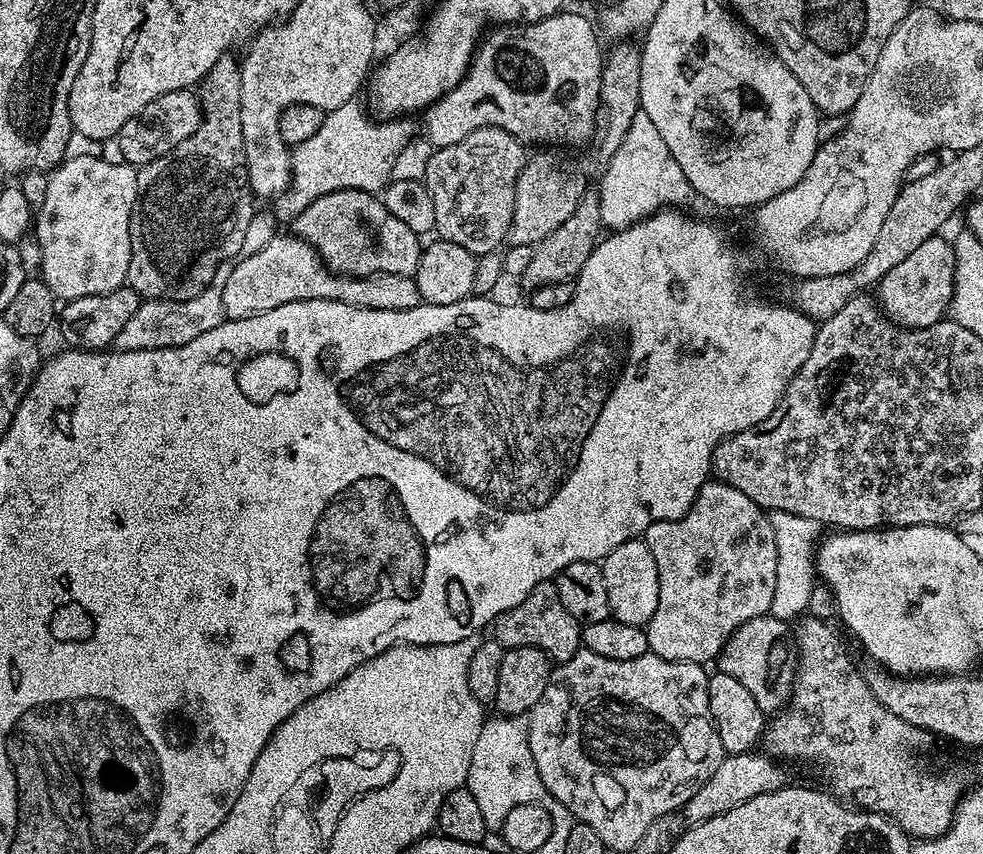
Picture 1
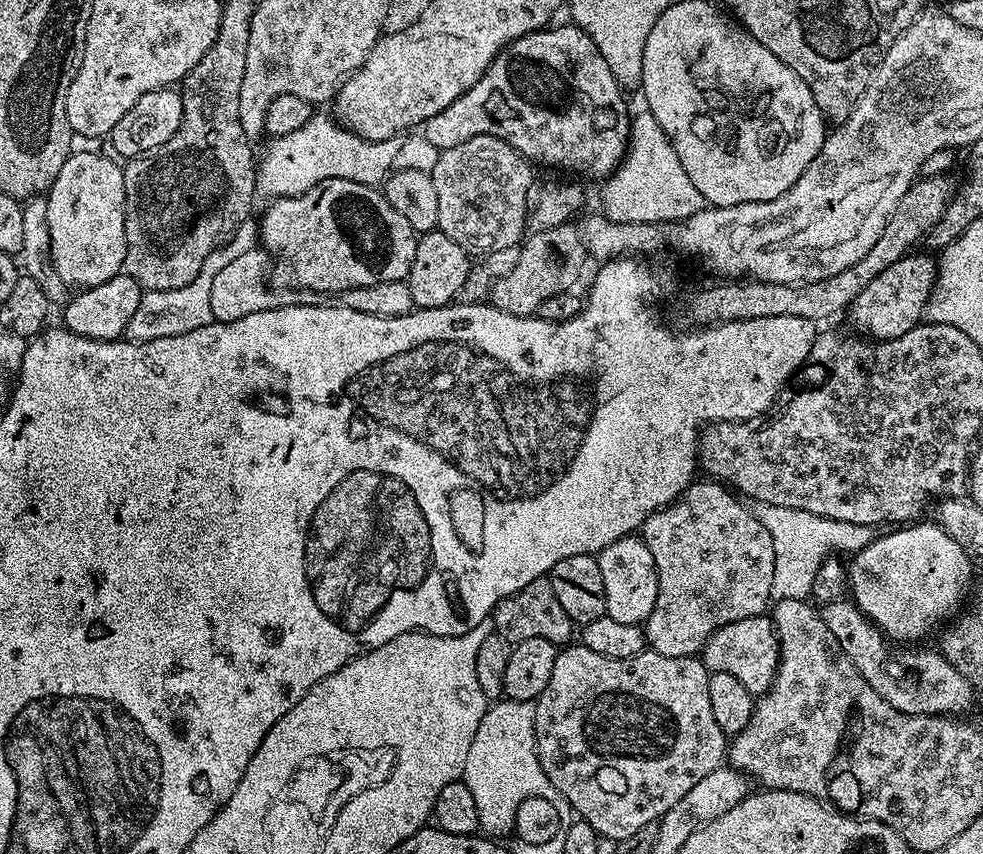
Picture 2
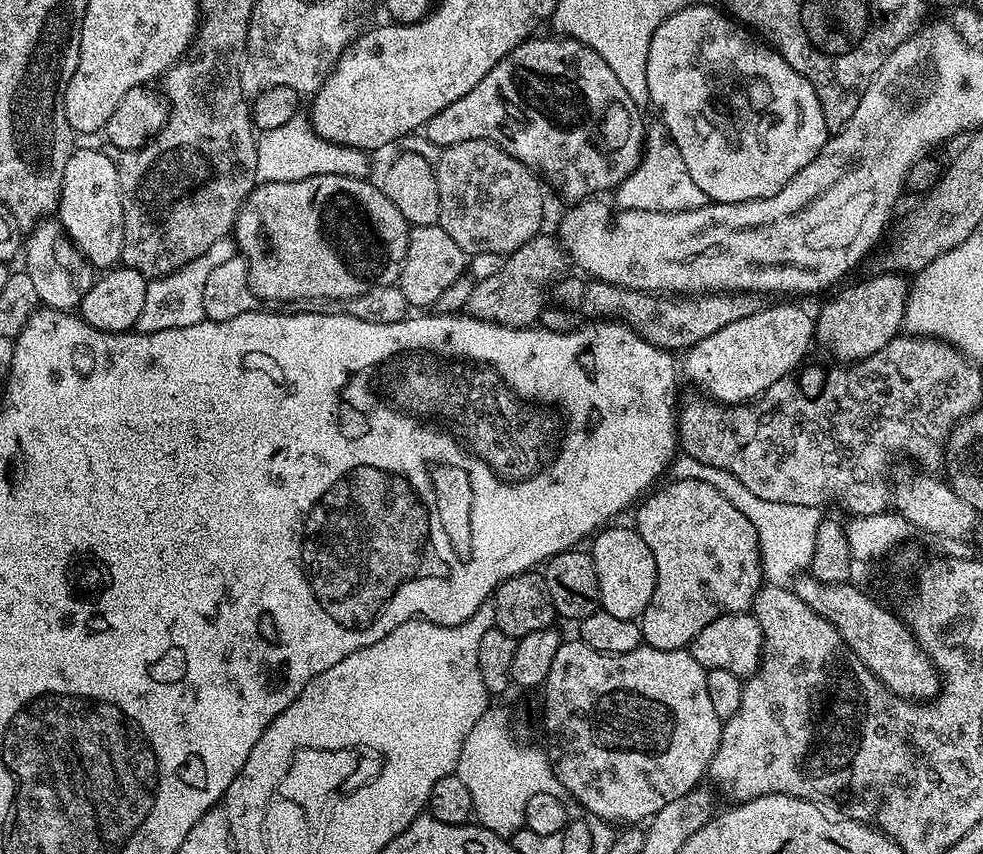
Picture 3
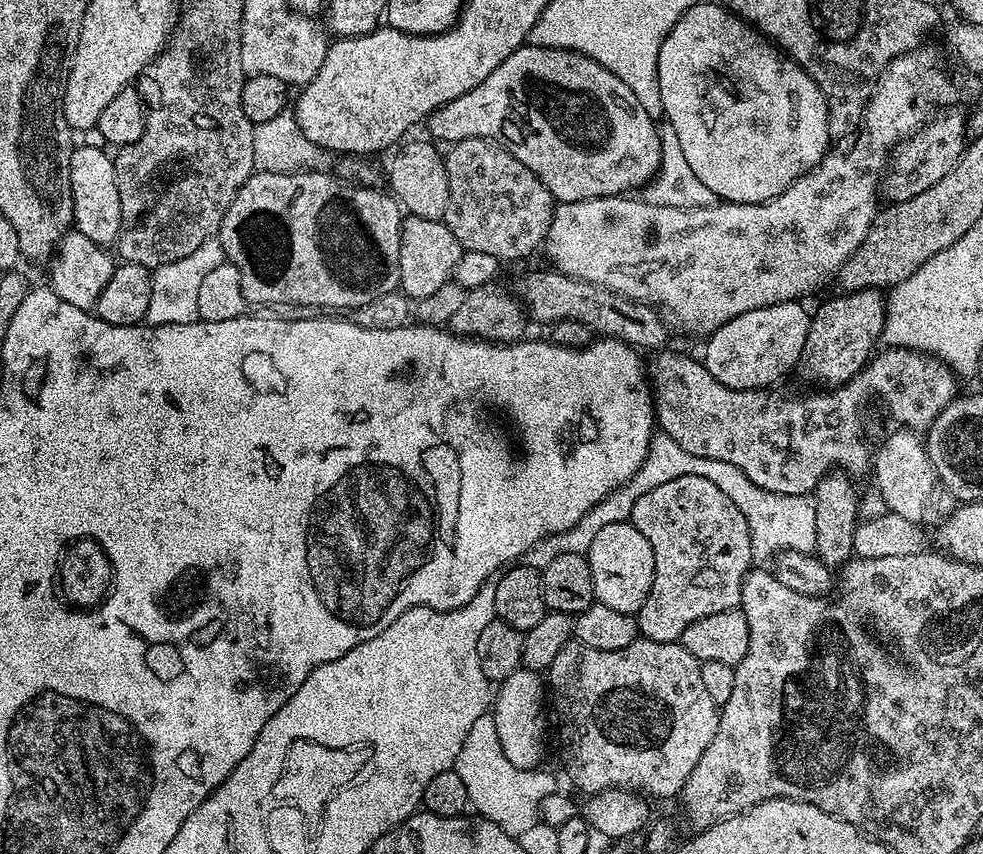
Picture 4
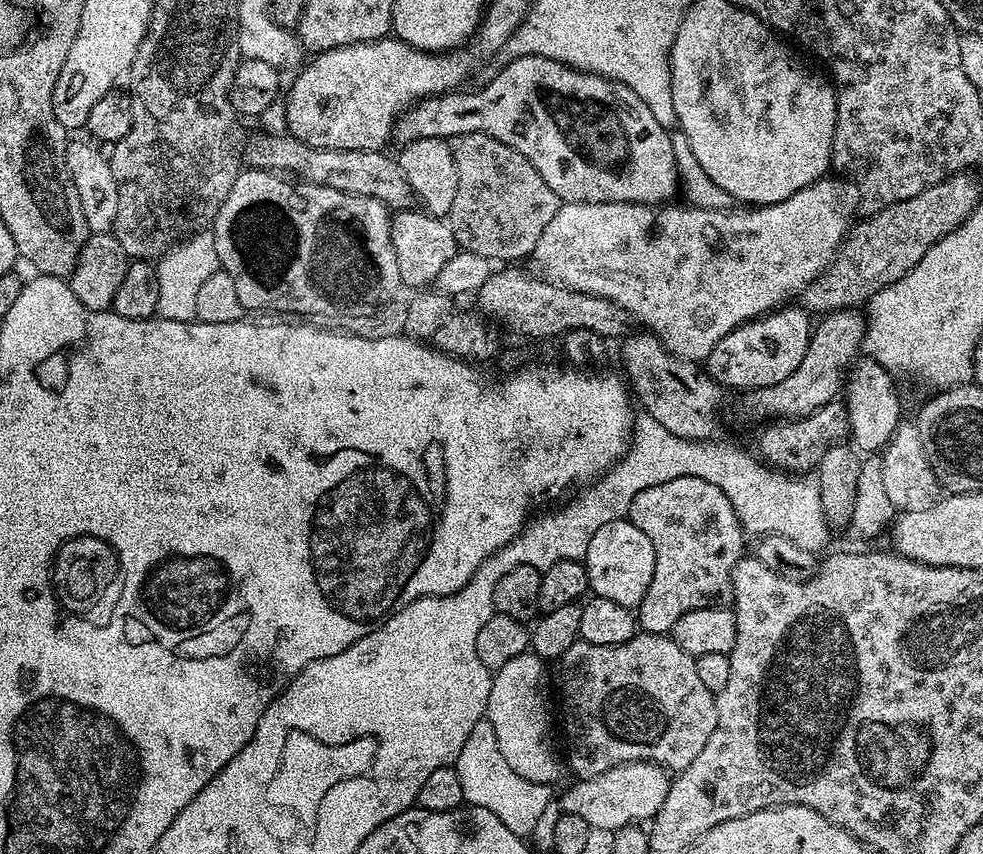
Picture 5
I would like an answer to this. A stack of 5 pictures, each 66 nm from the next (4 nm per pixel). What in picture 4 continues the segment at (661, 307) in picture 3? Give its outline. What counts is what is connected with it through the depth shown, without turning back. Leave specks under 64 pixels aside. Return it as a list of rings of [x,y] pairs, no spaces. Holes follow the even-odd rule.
[[[555,270],[547,271],[532,273],[524,284],[523,299],[531,319],[533,316],[545,326],[564,320],[582,321],[597,335],[620,340],[640,350],[645,350],[644,348],[660,350],[667,345],[664,344],[668,340],[668,328],[664,325],[665,317],[653,305],[626,299],[625,296],[598,287],[597,284],[574,279]]]

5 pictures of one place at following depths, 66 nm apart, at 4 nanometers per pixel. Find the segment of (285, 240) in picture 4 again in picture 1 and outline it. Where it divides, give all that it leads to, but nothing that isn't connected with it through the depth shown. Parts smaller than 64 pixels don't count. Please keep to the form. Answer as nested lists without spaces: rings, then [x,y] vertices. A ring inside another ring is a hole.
[[[336,189],[322,194],[316,201],[301,210],[290,224],[291,231],[304,240],[320,256],[322,263],[339,276],[373,276],[374,274],[402,274],[415,277],[422,251],[421,237],[410,226],[404,225],[386,210],[383,199],[371,192],[356,189]]]

